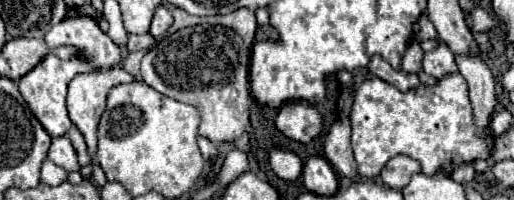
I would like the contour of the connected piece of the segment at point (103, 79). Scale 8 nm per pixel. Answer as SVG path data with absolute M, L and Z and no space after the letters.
M114 66L114 68L108 68L108 70L90 72L90 74L78 74L78 76L70 82L70 86L68 86L68 100L66 100L68 116L70 116L72 124L82 132L90 156L96 154L96 146L98 146L96 130L98 130L100 116L102 116L102 112L104 112L104 108L106 108L106 96L108 96L108 92L110 92L110 88L116 86L116 84L128 84L128 82L134 82L134 80L136 80L136 78L134 78L132 74L128 74L122 66Z

